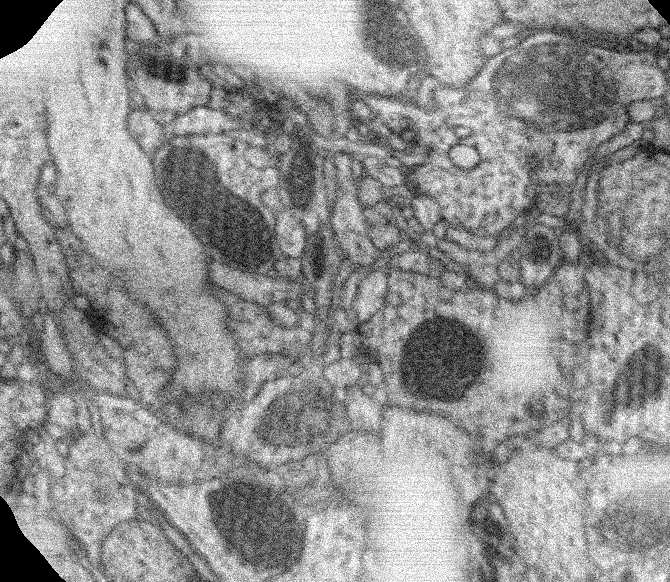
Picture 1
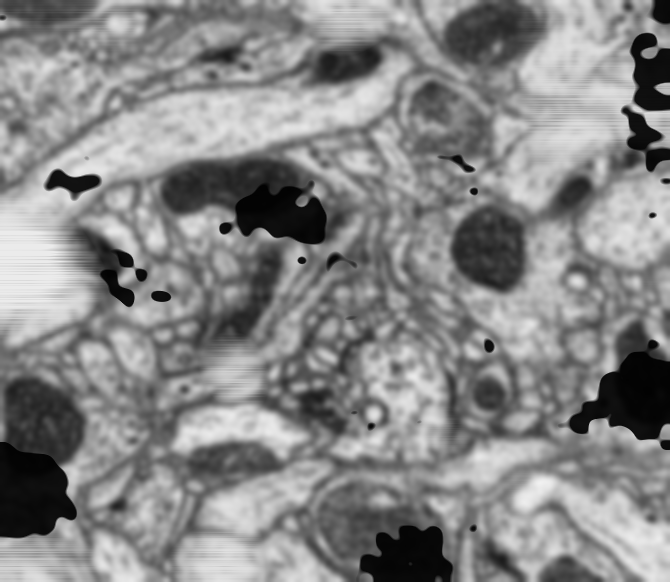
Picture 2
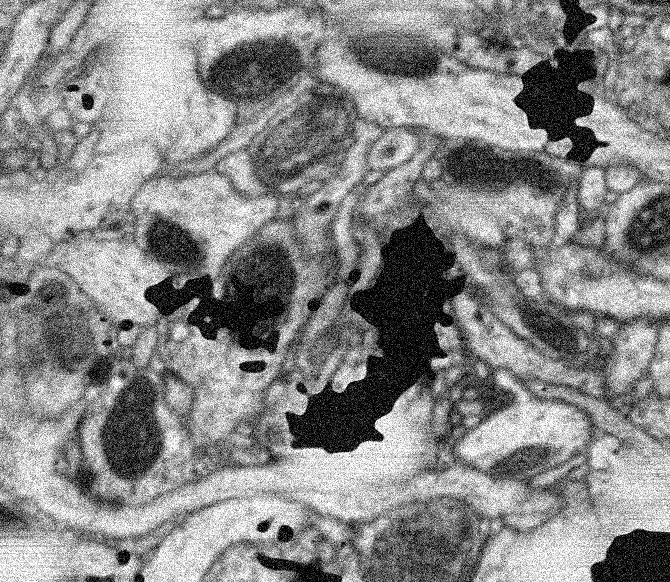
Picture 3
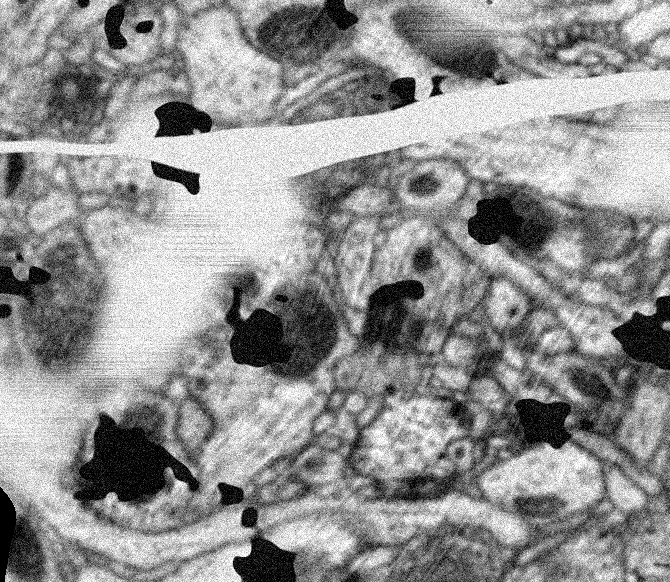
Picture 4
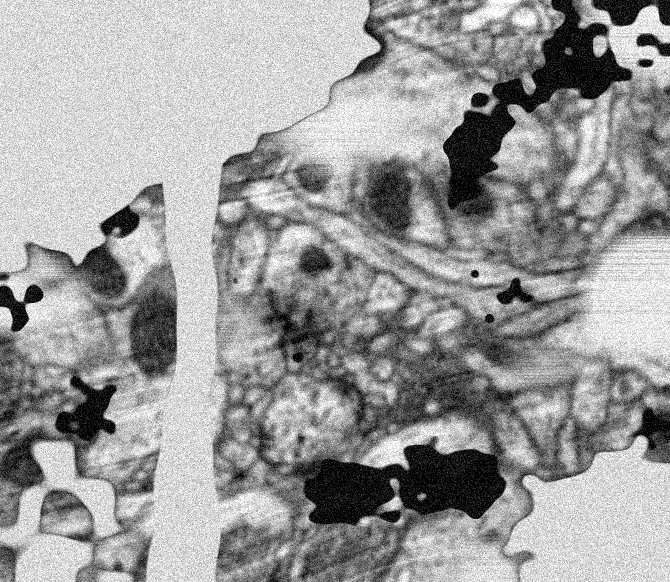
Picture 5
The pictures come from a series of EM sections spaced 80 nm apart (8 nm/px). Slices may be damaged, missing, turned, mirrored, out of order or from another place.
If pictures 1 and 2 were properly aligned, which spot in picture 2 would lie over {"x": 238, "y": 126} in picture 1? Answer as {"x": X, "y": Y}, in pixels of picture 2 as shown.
{"x": 187, "y": 272}

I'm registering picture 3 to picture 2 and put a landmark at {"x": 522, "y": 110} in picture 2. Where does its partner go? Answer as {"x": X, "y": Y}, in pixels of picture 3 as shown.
{"x": 225, "y": 150}

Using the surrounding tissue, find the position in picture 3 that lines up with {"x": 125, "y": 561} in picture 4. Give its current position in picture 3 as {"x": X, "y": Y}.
{"x": 124, "y": 535}

